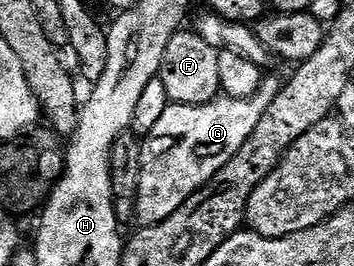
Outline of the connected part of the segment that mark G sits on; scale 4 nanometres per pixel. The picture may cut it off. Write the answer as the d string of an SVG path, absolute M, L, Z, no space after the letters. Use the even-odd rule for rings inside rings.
M263 77L260 88L252 98L227 98L219 96L208 104L179 106L170 104L150 134L141 143L140 180L134 212L142 226L155 226L160 220L168 220L184 200L188 200L201 188L240 148L244 140L256 132L260 116L268 112L268 104L276 100L284 82L280 77Z

